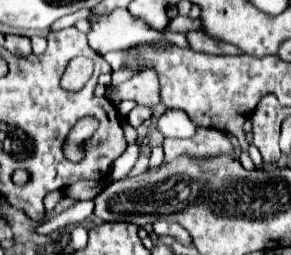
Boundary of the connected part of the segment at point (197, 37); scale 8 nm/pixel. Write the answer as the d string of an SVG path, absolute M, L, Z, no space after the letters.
M189 31L187 39L189 39L189 45L193 51L201 51L201 53L209 53L209 55L223 55L219 41L211 39L203 31Z

